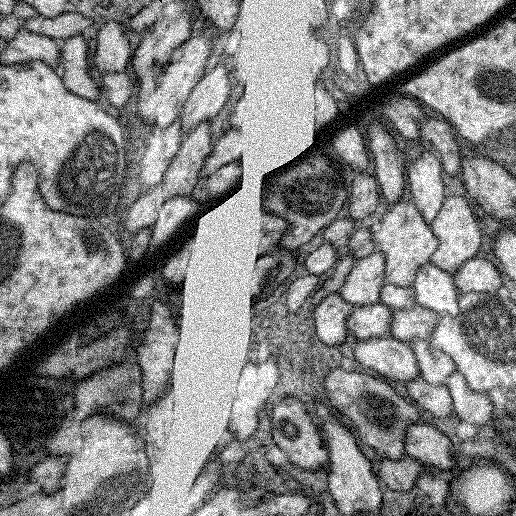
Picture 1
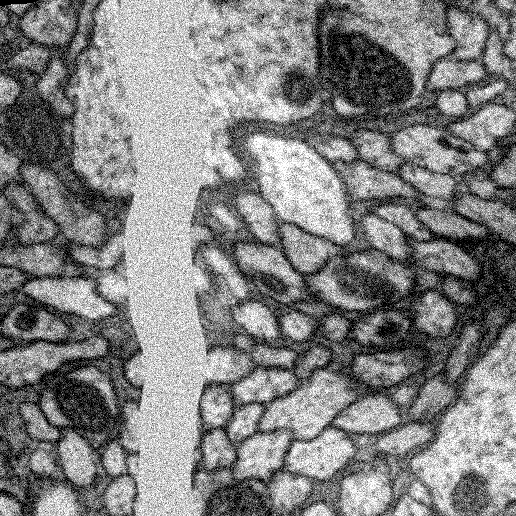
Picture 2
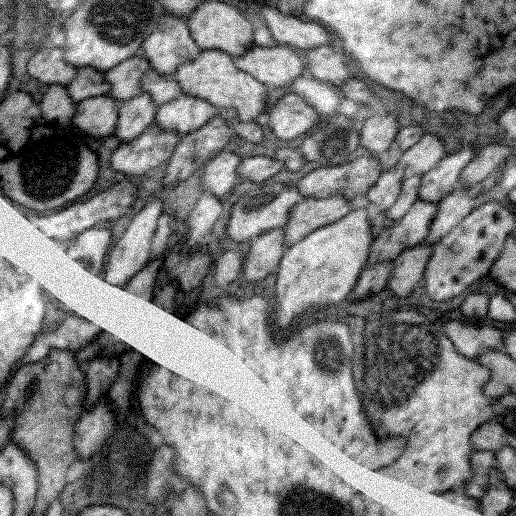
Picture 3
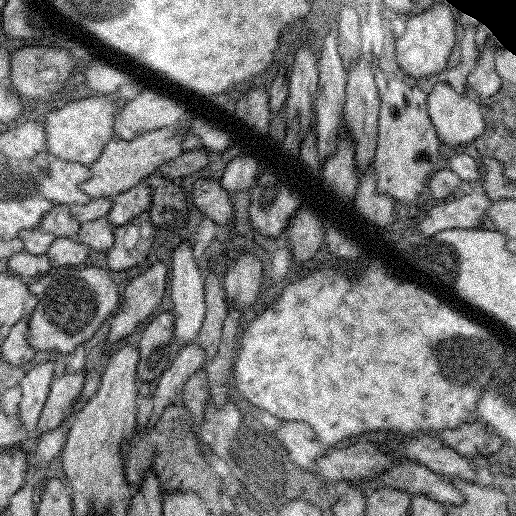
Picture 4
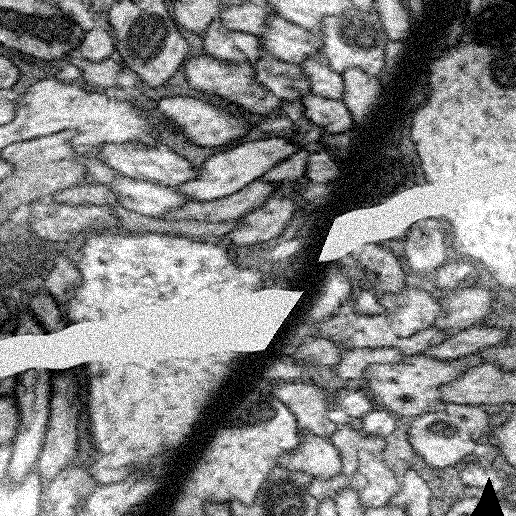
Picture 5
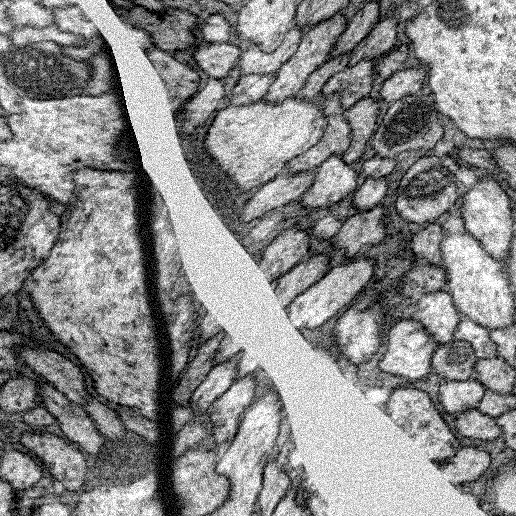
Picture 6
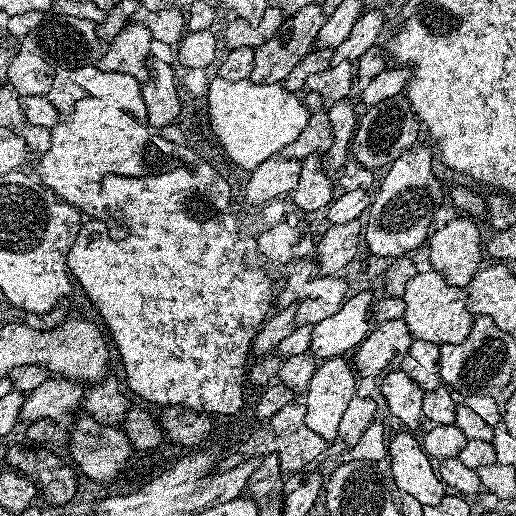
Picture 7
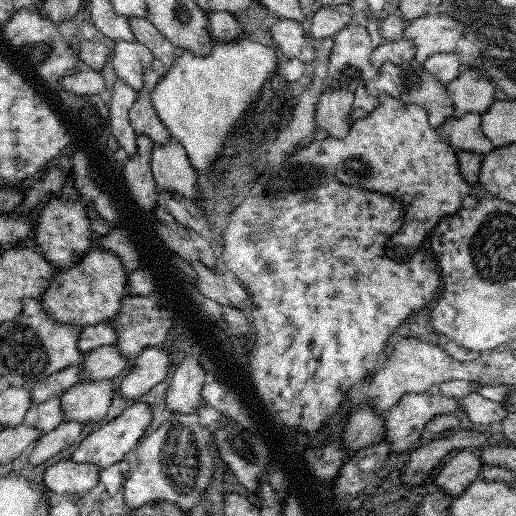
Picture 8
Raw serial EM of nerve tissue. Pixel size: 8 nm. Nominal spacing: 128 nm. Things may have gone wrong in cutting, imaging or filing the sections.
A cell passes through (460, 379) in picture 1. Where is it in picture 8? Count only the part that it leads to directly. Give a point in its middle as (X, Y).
(10, 446)

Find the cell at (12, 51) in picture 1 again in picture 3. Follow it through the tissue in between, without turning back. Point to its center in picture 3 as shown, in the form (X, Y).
(507, 376)

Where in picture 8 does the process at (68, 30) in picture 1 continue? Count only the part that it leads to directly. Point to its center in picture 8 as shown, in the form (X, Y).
(324, 25)

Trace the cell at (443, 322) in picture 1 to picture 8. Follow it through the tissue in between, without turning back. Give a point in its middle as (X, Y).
(9, 408)

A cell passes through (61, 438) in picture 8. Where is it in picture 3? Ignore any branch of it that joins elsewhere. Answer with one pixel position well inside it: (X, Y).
(55, 108)

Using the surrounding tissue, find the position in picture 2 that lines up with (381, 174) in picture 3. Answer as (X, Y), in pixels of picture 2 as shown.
(426, 271)

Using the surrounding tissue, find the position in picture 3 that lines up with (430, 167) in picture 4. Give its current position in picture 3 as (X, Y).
(481, 269)

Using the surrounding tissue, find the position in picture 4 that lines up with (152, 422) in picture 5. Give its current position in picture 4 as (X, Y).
(402, 367)

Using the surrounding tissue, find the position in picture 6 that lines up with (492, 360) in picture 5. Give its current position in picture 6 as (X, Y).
(333, 23)

